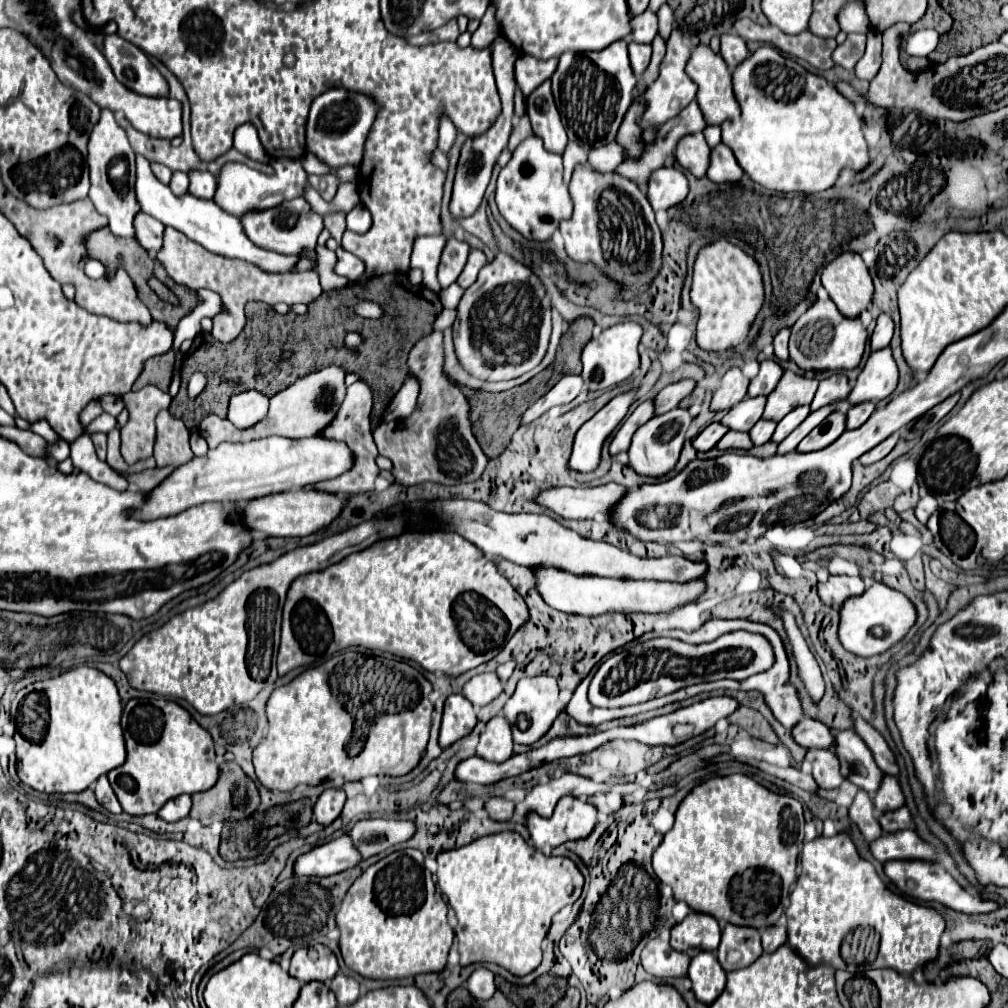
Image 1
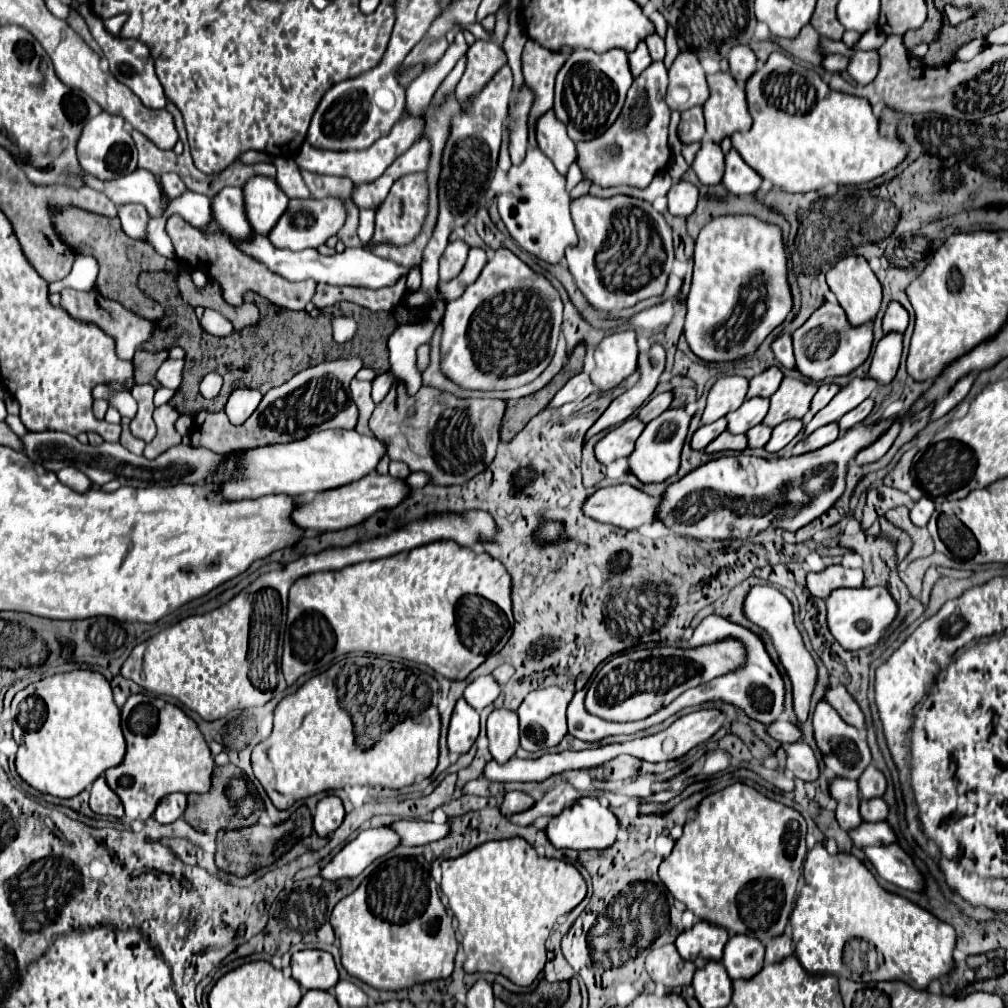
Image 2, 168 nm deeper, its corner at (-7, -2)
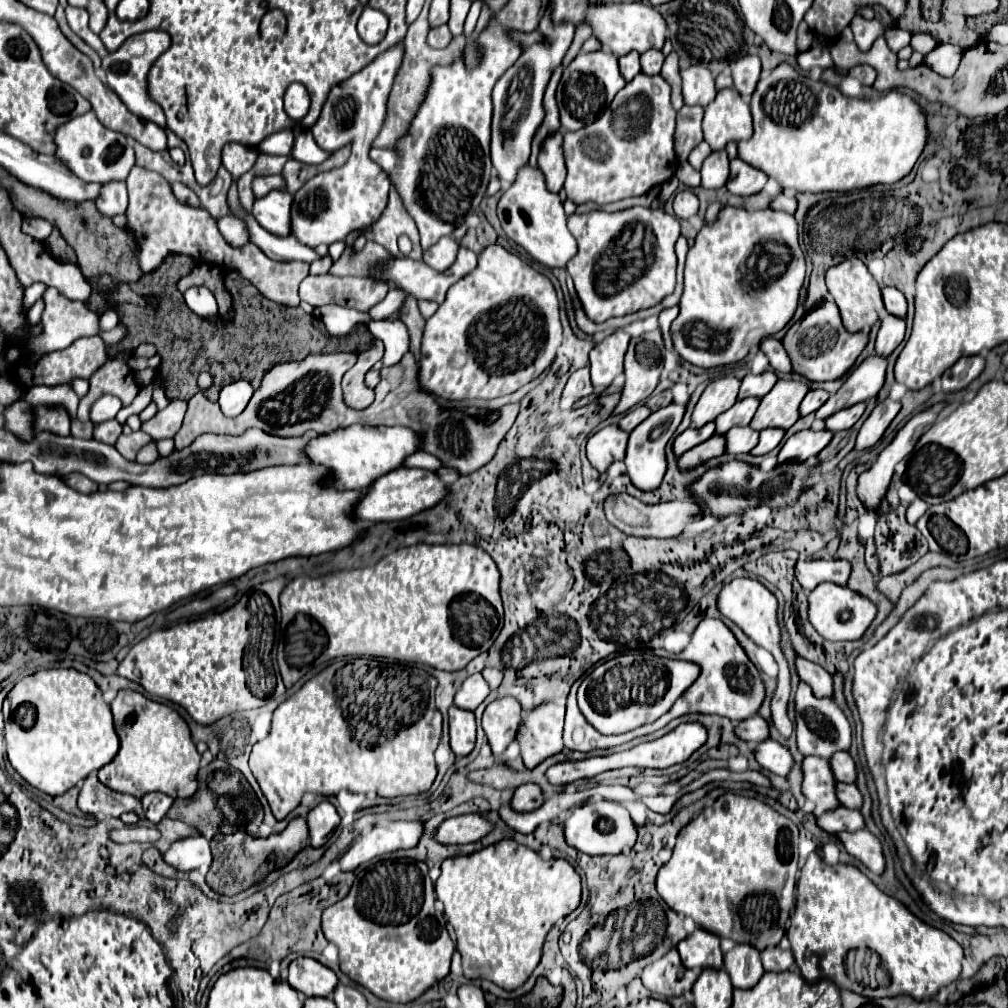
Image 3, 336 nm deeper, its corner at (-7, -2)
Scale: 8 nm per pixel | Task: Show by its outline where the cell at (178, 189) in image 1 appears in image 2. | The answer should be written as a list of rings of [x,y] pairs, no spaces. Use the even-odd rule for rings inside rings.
[[[185,190],[185,194],[169,202],[167,214],[179,214],[195,228],[203,228],[211,220],[211,200],[205,194]]]

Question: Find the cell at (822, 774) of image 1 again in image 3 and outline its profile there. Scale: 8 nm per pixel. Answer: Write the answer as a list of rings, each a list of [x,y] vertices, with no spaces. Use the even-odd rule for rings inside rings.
[[[765,740],[755,746],[755,760],[759,762],[761,768],[765,768],[777,776],[789,774],[791,764],[793,764],[793,758],[791,758],[787,746],[773,742],[773,740]]]

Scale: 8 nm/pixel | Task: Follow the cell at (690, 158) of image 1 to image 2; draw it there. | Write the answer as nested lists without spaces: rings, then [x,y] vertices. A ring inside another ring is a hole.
[[[703,140],[701,142],[701,148],[691,164],[691,168],[695,170],[697,178],[707,184],[707,186],[713,186],[713,184],[719,184],[721,182],[721,176],[723,176],[723,170],[725,170],[725,162],[723,162],[723,152],[719,148],[717,142],[709,142],[709,140]]]

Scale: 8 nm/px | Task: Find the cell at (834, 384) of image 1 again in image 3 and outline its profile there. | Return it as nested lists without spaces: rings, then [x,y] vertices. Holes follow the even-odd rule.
[[[809,390],[807,396],[803,398],[801,406],[799,406],[801,416],[807,416],[811,412],[817,412],[827,402],[827,398],[829,398],[829,394],[825,390]]]

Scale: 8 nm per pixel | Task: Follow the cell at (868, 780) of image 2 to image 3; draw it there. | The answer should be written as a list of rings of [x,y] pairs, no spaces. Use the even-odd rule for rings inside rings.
[[[835,752],[829,758],[829,766],[833,770],[833,776],[841,782],[855,782],[855,762],[849,756],[849,752]]]

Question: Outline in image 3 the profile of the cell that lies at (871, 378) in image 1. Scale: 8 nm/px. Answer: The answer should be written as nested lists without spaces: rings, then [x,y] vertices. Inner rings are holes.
[[[887,314],[881,320],[881,328],[879,328],[877,342],[875,342],[875,352],[889,356],[903,342],[903,336],[905,336],[905,320],[893,314]]]

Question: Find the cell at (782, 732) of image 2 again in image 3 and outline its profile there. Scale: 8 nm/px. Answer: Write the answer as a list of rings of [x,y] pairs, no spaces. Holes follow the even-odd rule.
[[[759,714],[749,716],[735,726],[735,734],[745,742],[761,742],[767,738],[767,722]]]

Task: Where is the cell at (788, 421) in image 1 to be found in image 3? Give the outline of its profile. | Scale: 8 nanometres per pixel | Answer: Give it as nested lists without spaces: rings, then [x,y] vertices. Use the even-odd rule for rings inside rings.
[[[767,428],[767,430],[761,430],[759,432],[759,444],[751,450],[753,456],[761,456],[761,454],[767,454],[771,452],[783,438],[785,430],[775,430],[775,428]]]

